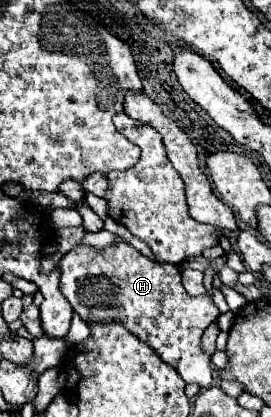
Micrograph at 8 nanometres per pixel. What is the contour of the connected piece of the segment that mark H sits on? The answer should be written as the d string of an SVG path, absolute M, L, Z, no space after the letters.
M117 237L117 243L105 249L93 249L85 245L73 247L61 261L61 281L59 289L65 295L65 299L71 303L73 311L83 319L83 321L93 321L93 323L109 323L109 321L119 321L123 323L133 335L137 335L143 343L147 343L159 357L169 363L185 383L195 383L199 387L211 387L211 359L201 351L201 335L203 331L217 321L221 311L215 307L211 295L199 295L191 297L185 293L181 285L181 273L177 267L169 263L155 263L141 255L135 247L125 243L121 237Z

